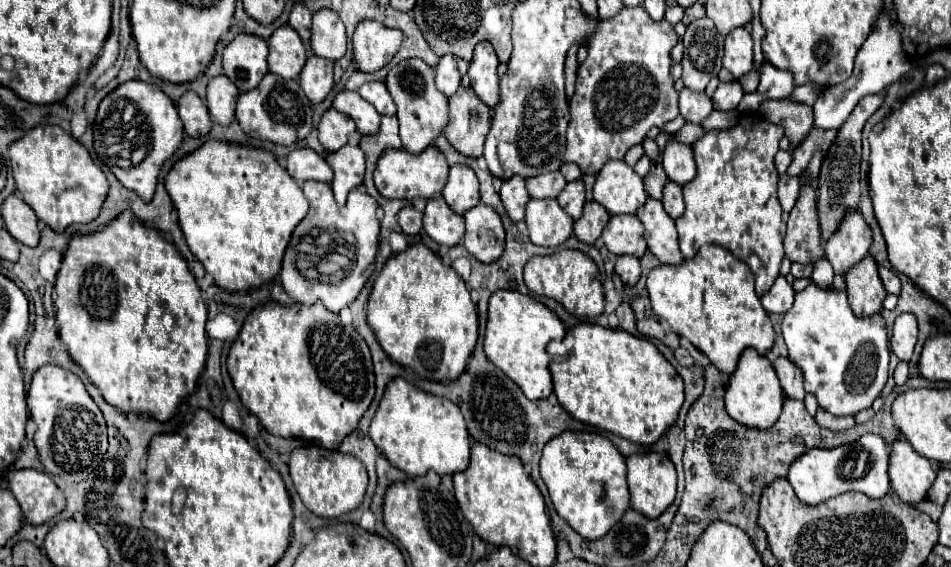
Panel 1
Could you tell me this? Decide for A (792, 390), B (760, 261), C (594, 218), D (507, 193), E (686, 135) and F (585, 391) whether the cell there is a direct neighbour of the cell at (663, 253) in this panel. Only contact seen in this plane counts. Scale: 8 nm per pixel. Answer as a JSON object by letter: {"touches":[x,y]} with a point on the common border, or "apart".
{"A":"apart","B":{"touches":[678,240]},"C":"apart","D":"apart","E":"apart","F":"apart"}

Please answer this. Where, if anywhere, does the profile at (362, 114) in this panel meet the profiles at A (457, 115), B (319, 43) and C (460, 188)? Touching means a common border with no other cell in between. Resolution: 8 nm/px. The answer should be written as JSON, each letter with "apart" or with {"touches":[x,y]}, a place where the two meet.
{"A":"apart","B":"apart","C":"apart"}

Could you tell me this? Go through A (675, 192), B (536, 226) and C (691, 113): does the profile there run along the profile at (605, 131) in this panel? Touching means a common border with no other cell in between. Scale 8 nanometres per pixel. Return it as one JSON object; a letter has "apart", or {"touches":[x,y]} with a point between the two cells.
{"A":"apart","B":"apart","C":{"touches":[678,103]}}

